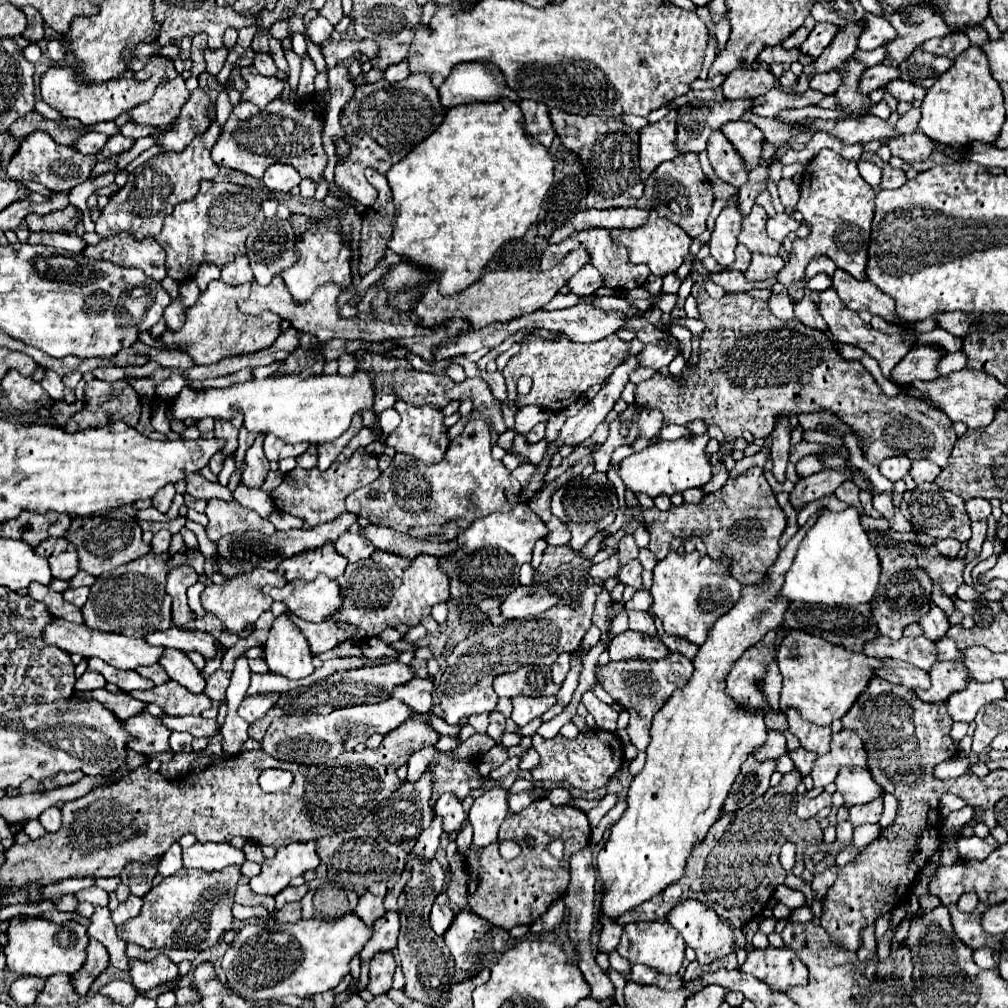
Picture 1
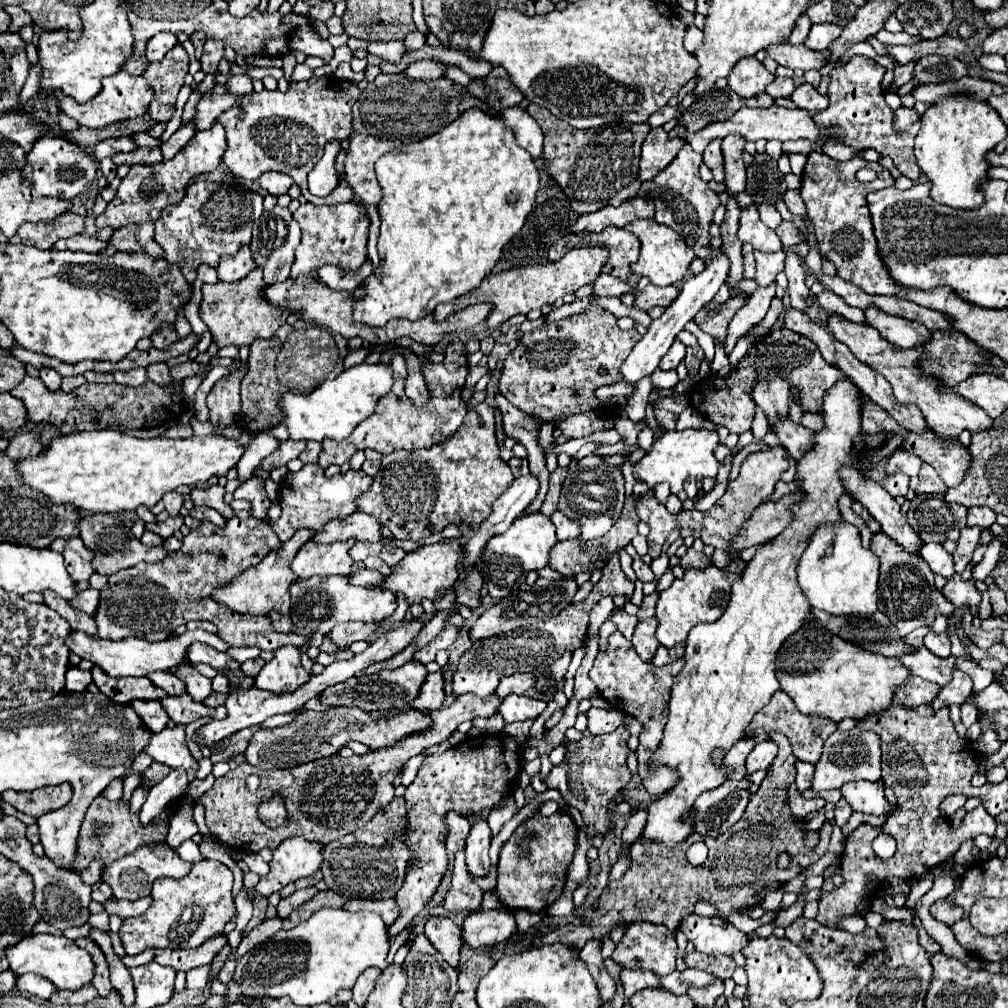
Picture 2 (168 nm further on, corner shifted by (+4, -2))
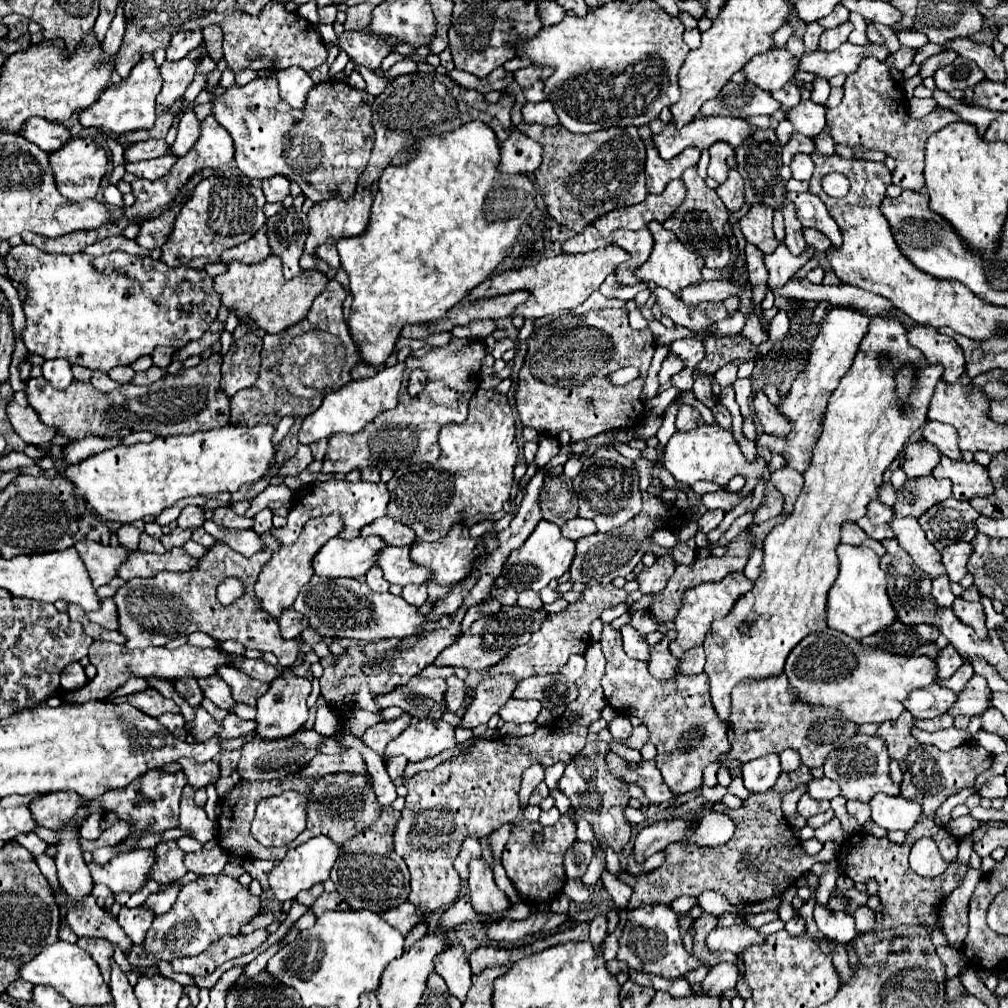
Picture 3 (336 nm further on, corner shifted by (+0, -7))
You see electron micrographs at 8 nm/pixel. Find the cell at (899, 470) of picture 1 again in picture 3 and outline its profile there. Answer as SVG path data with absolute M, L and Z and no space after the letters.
M922 441L922 443L910 443L904 449L904 463L902 469L908 477L920 477L920 475L928 475L932 473L932 469L938 465L940 461L940 451L936 449L936 445Z

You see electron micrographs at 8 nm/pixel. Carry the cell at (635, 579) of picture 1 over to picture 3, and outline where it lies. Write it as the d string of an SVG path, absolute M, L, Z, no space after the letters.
M658 557L652 567L644 567L638 575L638 591L642 591L644 595L660 593L666 587L675 568L676 563L672 557Z

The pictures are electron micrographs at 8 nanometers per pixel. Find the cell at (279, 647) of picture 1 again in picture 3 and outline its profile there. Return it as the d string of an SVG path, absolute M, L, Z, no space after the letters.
M284 669L282 675L272 681L268 695L264 695L264 699L260 699L260 703L258 703L258 715L256 715L258 731L256 731L256 735L260 739L282 739L282 737L290 737L296 731L300 731L308 719L306 699L310 695L310 691L312 691L312 683L308 679L300 679L292 673L292 669Z

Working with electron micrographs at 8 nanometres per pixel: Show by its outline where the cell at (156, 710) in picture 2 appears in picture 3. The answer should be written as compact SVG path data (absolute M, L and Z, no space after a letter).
M162 715L160 717L160 723L164 723L172 735L176 735L178 739L184 739L184 717L182 715Z

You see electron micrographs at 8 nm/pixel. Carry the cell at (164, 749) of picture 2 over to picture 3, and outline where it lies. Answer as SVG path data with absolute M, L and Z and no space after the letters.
M180 759L182 769L188 777L188 783L198 791L208 787L210 783L216 783L220 779L220 767L216 761L206 761L206 763L198 763L194 759Z

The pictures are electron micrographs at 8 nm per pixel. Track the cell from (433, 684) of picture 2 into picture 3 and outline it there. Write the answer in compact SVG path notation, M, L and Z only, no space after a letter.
M448 677L446 679L448 683L448 691L446 691L446 705L448 705L448 711L458 711L464 703L464 697L466 697L466 685L464 681L460 681L458 677Z

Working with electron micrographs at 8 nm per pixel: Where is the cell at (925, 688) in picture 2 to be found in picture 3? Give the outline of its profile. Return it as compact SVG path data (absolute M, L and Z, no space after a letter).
M932 683L924 689L912 691L912 695L908 695L908 699L904 701L904 707L914 717L932 719L932 717L946 713L956 703L956 699L958 699L958 695L952 689L946 689L938 683Z

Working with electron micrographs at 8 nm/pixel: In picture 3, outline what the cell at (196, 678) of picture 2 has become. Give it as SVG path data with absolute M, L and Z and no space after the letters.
M214 675L212 679L198 679L198 683L200 683L206 699L210 699L220 709L226 709L228 713L234 713L236 701L232 699L232 693L230 693L228 685L218 675Z

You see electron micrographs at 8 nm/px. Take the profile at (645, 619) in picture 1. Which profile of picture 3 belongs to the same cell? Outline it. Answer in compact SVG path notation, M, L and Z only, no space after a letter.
M668 631L668 635L662 639L662 643L652 647L652 659L648 661L648 667L650 667L650 673L660 681L670 681L678 675L680 661L668 649L668 643L674 639L676 639L676 633Z

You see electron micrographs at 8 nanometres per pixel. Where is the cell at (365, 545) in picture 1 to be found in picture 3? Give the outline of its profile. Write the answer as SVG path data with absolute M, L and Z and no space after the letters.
M386 547L380 553L380 569L386 573L388 583L396 583L400 587L408 583L426 585L432 579L432 571L424 565L416 565L410 559L410 547Z

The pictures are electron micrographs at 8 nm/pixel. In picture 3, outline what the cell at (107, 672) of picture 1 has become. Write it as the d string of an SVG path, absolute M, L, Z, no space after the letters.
M146 689L146 691L124 695L124 697L116 697L114 703L130 703L150 717L160 717L162 713L180 713L180 707L172 699L162 697L154 689Z

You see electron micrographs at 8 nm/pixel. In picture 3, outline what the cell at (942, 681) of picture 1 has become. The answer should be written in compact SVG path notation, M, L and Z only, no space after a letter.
M974 675L968 681L968 687L960 693L960 701L956 703L956 707L952 707L952 711L948 711L948 715L952 717L982 715L990 707L990 699L992 699L992 691L986 679L980 675Z

